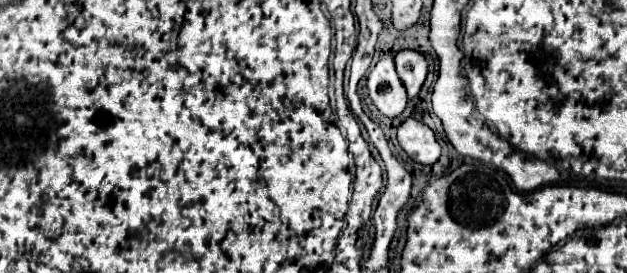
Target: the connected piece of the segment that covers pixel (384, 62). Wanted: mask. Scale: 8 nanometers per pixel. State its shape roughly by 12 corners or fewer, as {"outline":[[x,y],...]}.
{"outline":[[392,57],[370,69],[370,99],[386,117],[398,117],[408,95]]}

